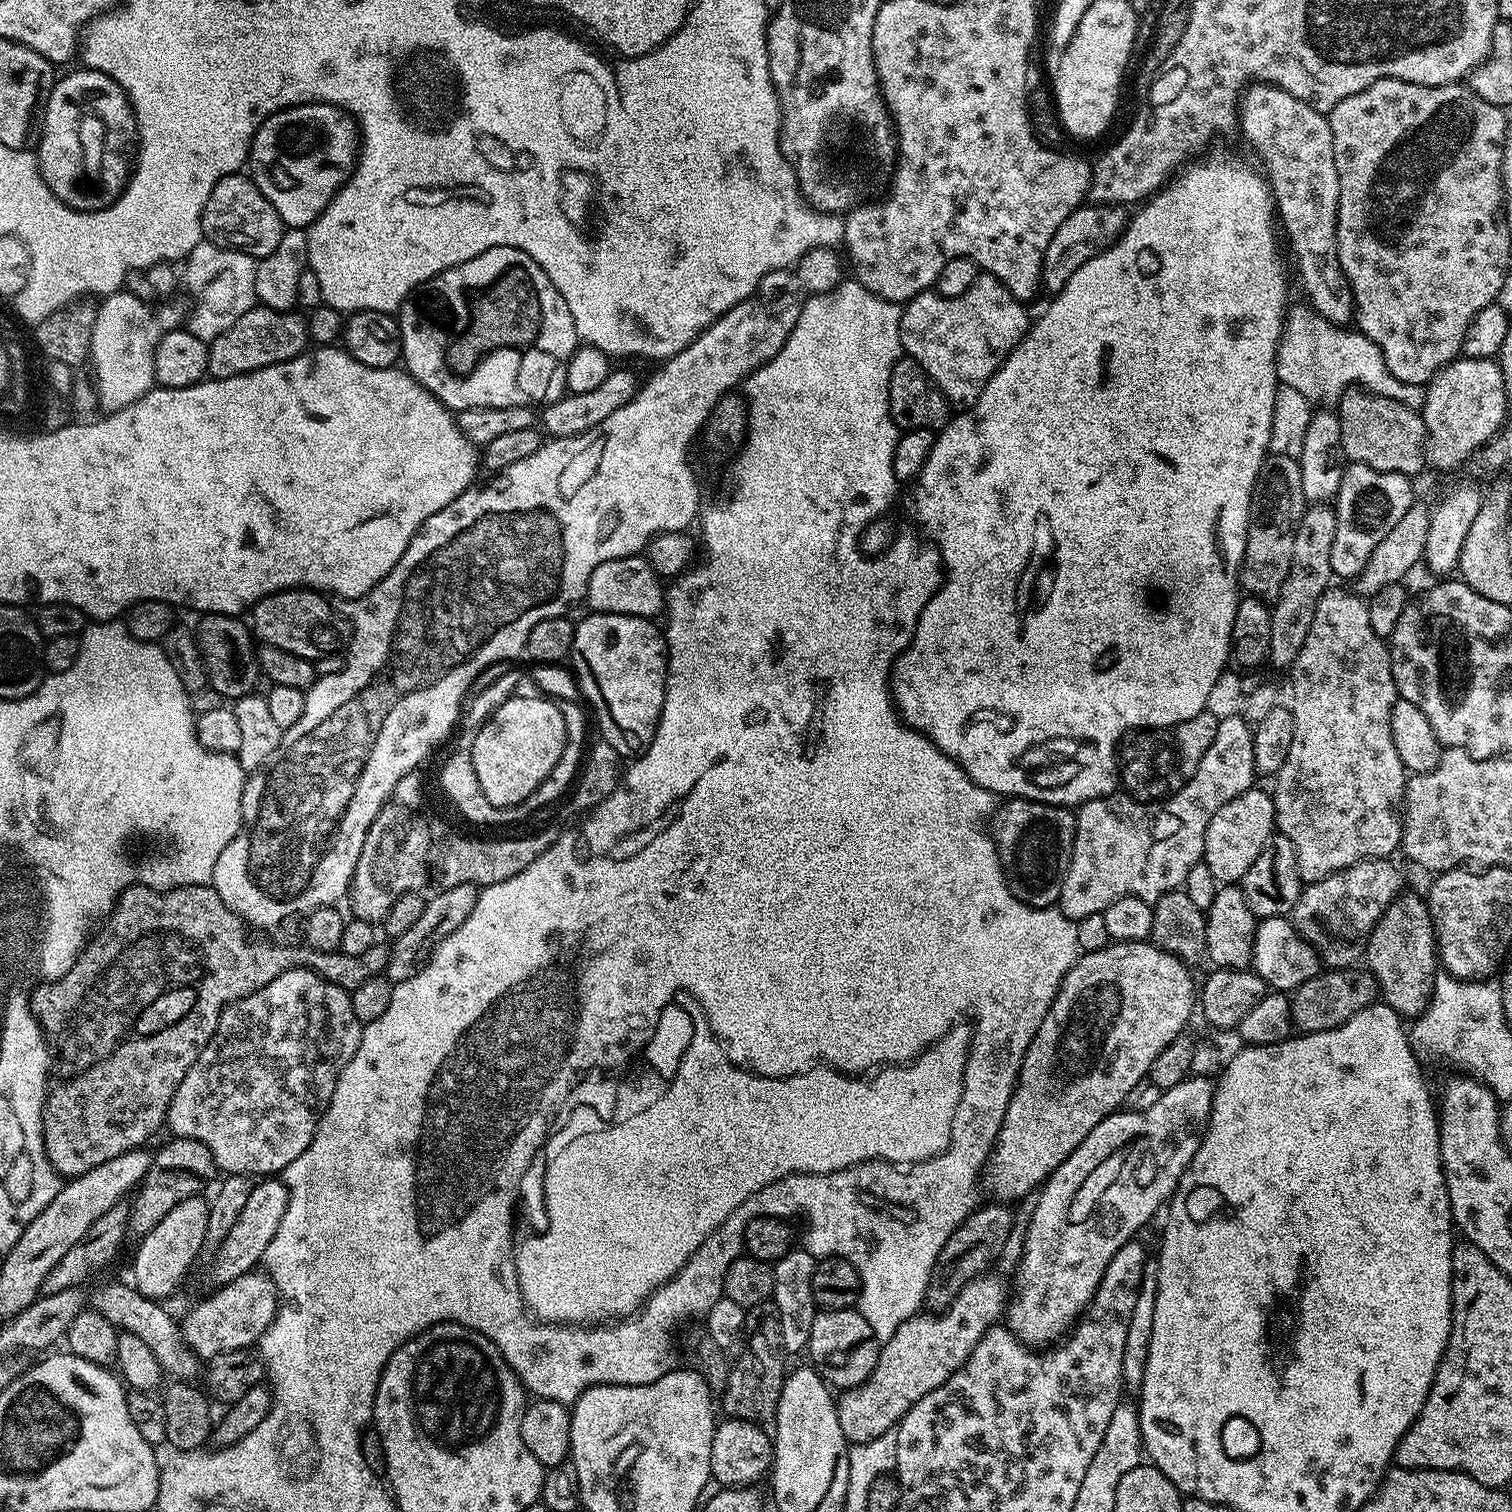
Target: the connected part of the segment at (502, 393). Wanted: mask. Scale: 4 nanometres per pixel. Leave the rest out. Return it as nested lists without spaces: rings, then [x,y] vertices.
[[[498,246],[470,258],[453,268],[442,270],[434,278],[430,278],[426,283],[420,284],[405,298],[404,304],[398,313],[400,321],[400,355],[403,367],[408,375],[413,376],[416,381],[424,387],[434,398],[438,398],[453,413],[459,414],[471,408],[526,408],[529,406],[547,406],[559,400],[565,395],[568,383],[566,374],[570,366],[570,358],[578,347],[578,337],[574,318],[570,318],[570,310],[566,302],[562,302],[562,294],[554,290],[554,282],[546,278],[546,274],[522,250],[514,250],[506,246]]]

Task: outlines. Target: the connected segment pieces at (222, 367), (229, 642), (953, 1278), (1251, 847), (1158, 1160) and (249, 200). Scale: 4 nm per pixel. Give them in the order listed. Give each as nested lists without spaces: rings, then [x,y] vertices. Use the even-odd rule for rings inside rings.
[[[253,306],[249,312],[242,314],[242,318],[238,318],[238,322],[234,322],[234,326],[230,326],[230,330],[218,334],[218,338],[210,341],[208,344],[207,375],[213,380],[234,378],[243,372],[253,372],[271,364],[293,360],[294,357],[299,356],[301,352],[305,351],[310,344],[308,338],[308,321],[303,315],[299,316],[299,314],[301,315],[296,310],[279,312],[273,308]]]
[[[210,612],[199,617],[200,625],[195,625],[196,641],[206,666],[208,687],[224,696],[225,701],[235,702],[249,695],[254,686],[254,678],[260,675],[258,644],[254,633],[240,616],[223,616]]]
[[[991,1202],[983,1208],[977,1207],[950,1234],[946,1246],[942,1250],[936,1271],[928,1284],[926,1295],[927,1307],[932,1310],[942,1310],[966,1286],[968,1280],[983,1276],[993,1267],[992,1263],[1004,1252],[1008,1239],[1012,1236],[1012,1212],[1007,1203]]]
[[[1260,786],[1248,788],[1242,794],[1238,794],[1238,798],[1230,798],[1230,802],[1226,802],[1226,806],[1222,806],[1222,810],[1218,810],[1214,818],[1210,818],[1210,826],[1206,826],[1202,863],[1210,866],[1210,874],[1214,874],[1214,878],[1220,884],[1236,884],[1243,881],[1246,870],[1254,866],[1258,854],[1262,854],[1262,846],[1266,846],[1266,842],[1276,831],[1276,811],[1271,795],[1267,791],[1263,792]]]
[[[1197,1074],[1189,1075],[1188,1079],[1178,1082],[1178,1086],[1163,1089],[1163,1091],[1157,1095],[1160,1097],[1158,1097],[1149,1108],[1144,1108],[1141,1112],[1124,1112],[1125,1110],[1117,1110],[1102,1122],[1098,1122],[1098,1126],[1094,1126],[1094,1130],[1090,1130],[1088,1137],[1086,1137],[1086,1139],[1068,1155],[1068,1158],[1052,1171],[1051,1176],[1044,1181],[1042,1187],[1039,1189],[1038,1195],[1035,1197],[1035,1199],[1037,1198],[1036,1205],[1032,1208],[1032,1221],[1029,1222],[1028,1233],[1024,1236],[1024,1253],[1020,1256],[1020,1269],[1016,1272],[1016,1284],[1014,1280],[1014,1295],[1011,1297],[1010,1303],[1006,1308],[1006,1327],[1010,1329],[1023,1344],[1029,1346],[1048,1344],[1044,1346],[1052,1346],[1057,1342],[1063,1341],[1068,1333],[1072,1331],[1080,1313],[1088,1307],[1088,1304],[1094,1298],[1094,1294],[1102,1282],[1102,1274],[1106,1274],[1106,1266],[1110,1266],[1114,1254],[1118,1254],[1118,1250],[1122,1245],[1137,1235],[1136,1231],[1138,1231],[1160,1207],[1163,1209],[1165,1205],[1171,1201],[1172,1194],[1175,1192],[1178,1182],[1182,1178],[1182,1174],[1190,1166],[1190,1162],[1194,1158],[1194,1154],[1202,1142],[1204,1132],[1208,1129],[1208,1119],[1212,1113],[1212,1099],[1216,1093],[1211,1079],[1208,1081],[1206,1077],[1196,1075]]]
[[[244,174],[222,178],[210,190],[210,198],[206,198],[206,206],[202,210],[203,239],[220,248],[229,248],[253,258],[262,258],[277,248],[282,242],[282,234],[286,225],[270,206],[268,199],[258,190],[258,186]]]

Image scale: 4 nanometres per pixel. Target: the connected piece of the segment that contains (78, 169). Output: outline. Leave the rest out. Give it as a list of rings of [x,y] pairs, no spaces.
[[[84,68],[80,72],[72,72],[69,76],[64,76],[55,81],[52,85],[52,93],[48,99],[48,105],[44,111],[44,125],[40,128],[40,143],[38,145],[38,159],[40,162],[40,173],[42,178],[50,186],[50,190],[58,197],[58,199],[71,208],[76,209],[77,212],[97,212],[110,206],[120,197],[121,192],[124,191],[125,184],[128,183],[129,175],[134,167],[134,149],[137,147],[138,141],[136,139],[136,119],[132,113],[132,104],[128,101],[123,90],[116,82],[102,74],[95,72],[93,68]]]

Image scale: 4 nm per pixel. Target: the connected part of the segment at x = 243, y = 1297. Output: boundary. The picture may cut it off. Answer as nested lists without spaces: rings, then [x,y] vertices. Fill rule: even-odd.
[[[253,1270],[234,1278],[234,1282],[221,1284],[215,1289],[213,1296],[196,1304],[180,1324],[180,1334],[184,1337],[188,1348],[201,1361],[213,1360],[218,1354],[226,1354],[230,1350],[252,1348],[259,1341],[273,1318],[278,1307],[276,1283],[271,1276],[260,1270]]]

